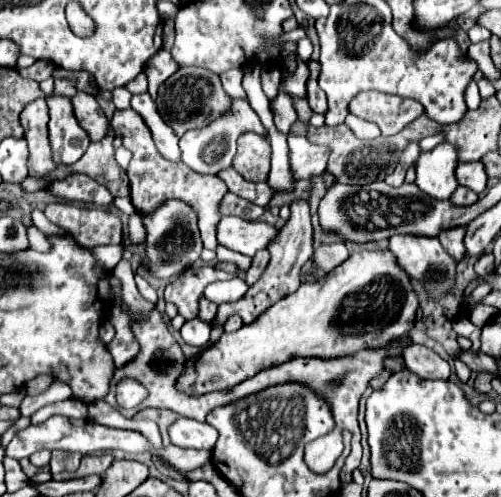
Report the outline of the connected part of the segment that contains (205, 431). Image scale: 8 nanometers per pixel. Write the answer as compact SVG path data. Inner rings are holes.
M177 419L169 427L171 443L185 449L213 449L217 443L217 429L195 419Z

